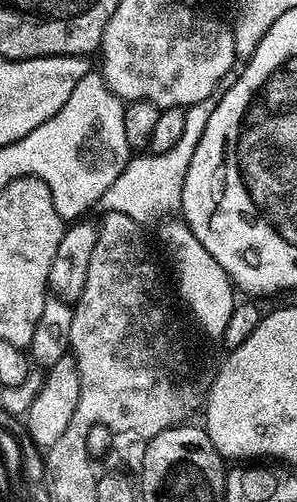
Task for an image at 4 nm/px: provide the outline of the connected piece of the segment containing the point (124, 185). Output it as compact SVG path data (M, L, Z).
M205 98L196 104L185 107L186 120L184 124L184 136L168 152L151 154L139 153L131 157L127 162L124 172L116 176L112 188L104 192L100 203L103 211L124 212L124 216L132 216L139 224L147 224L157 214L165 210L177 211L182 205L182 193L184 192L184 176L188 176L188 164L192 164L192 156L196 152L196 144L200 144L200 136L204 136L204 128L208 128L208 116L216 108L218 98Z

